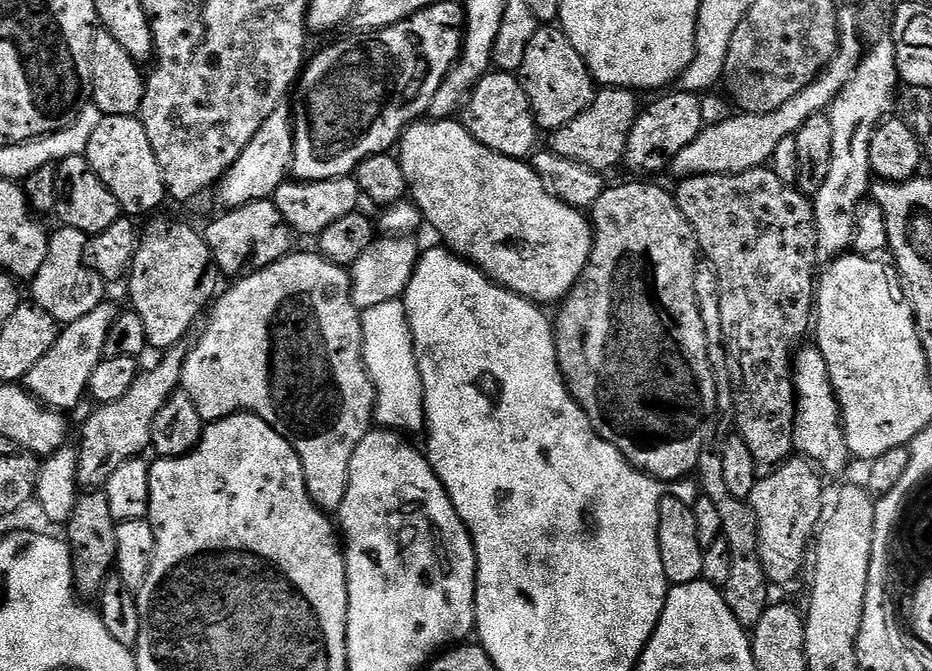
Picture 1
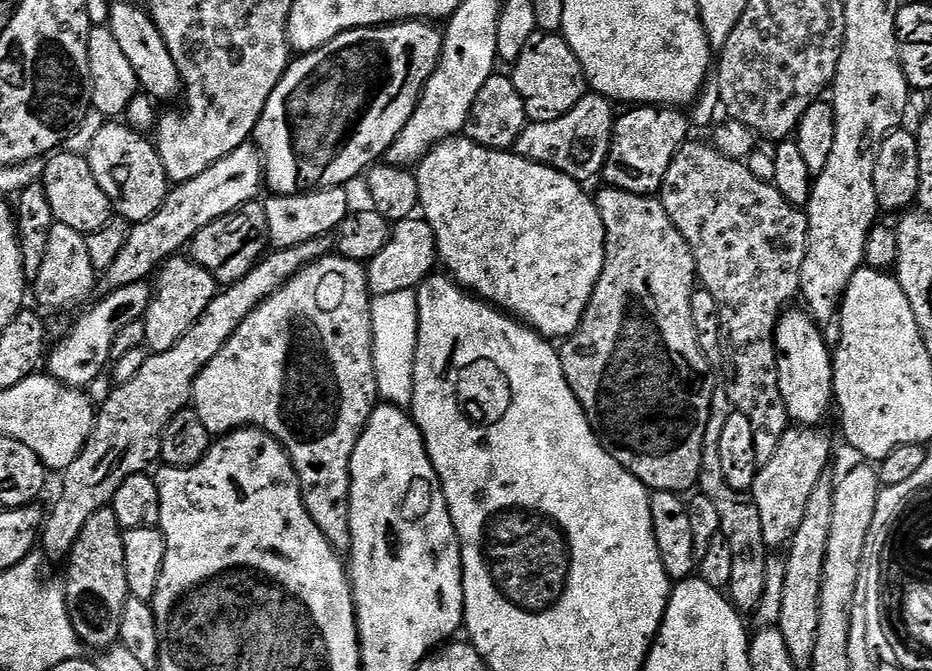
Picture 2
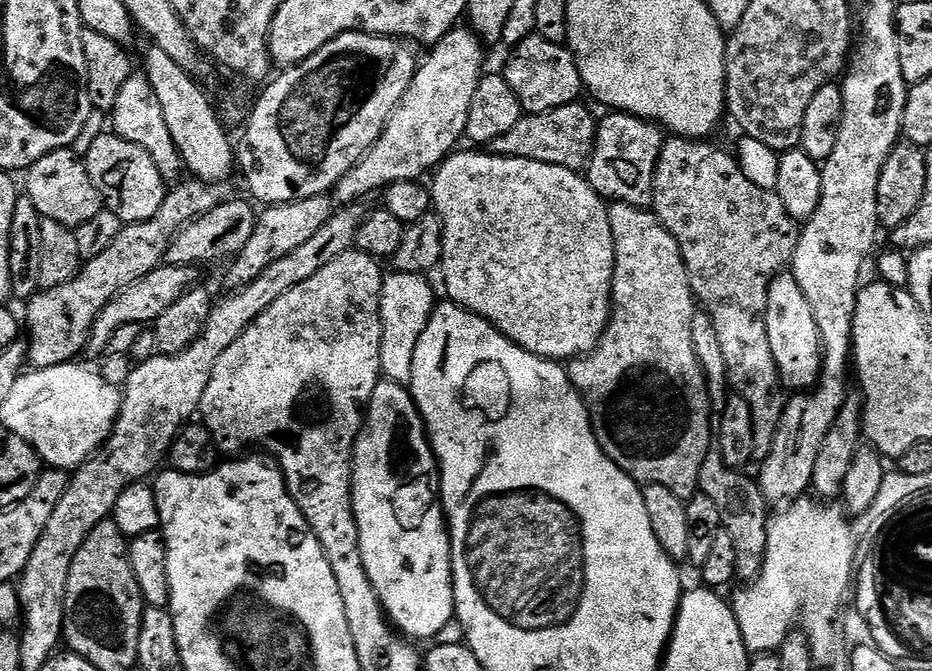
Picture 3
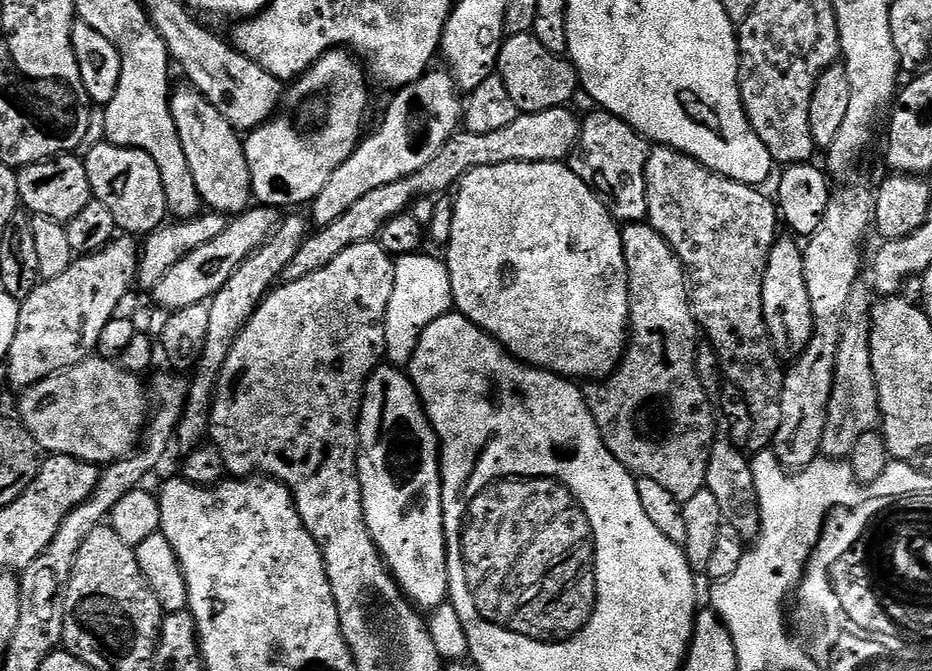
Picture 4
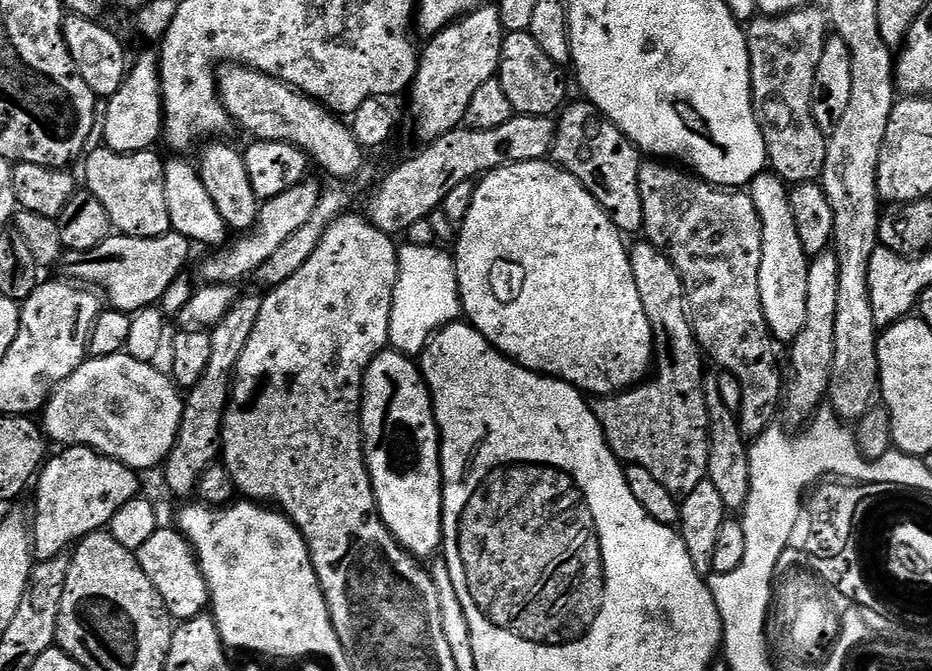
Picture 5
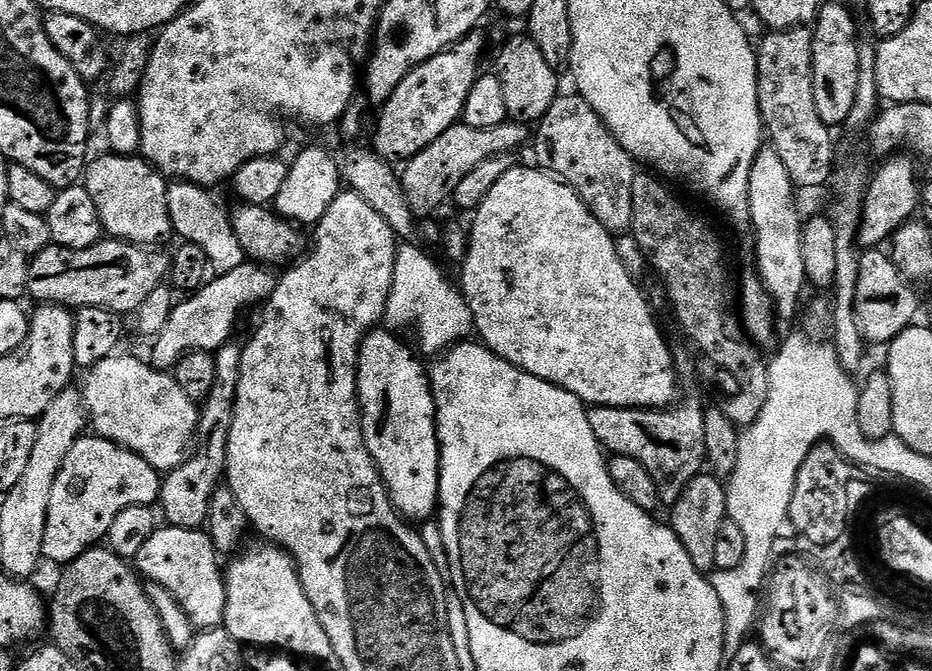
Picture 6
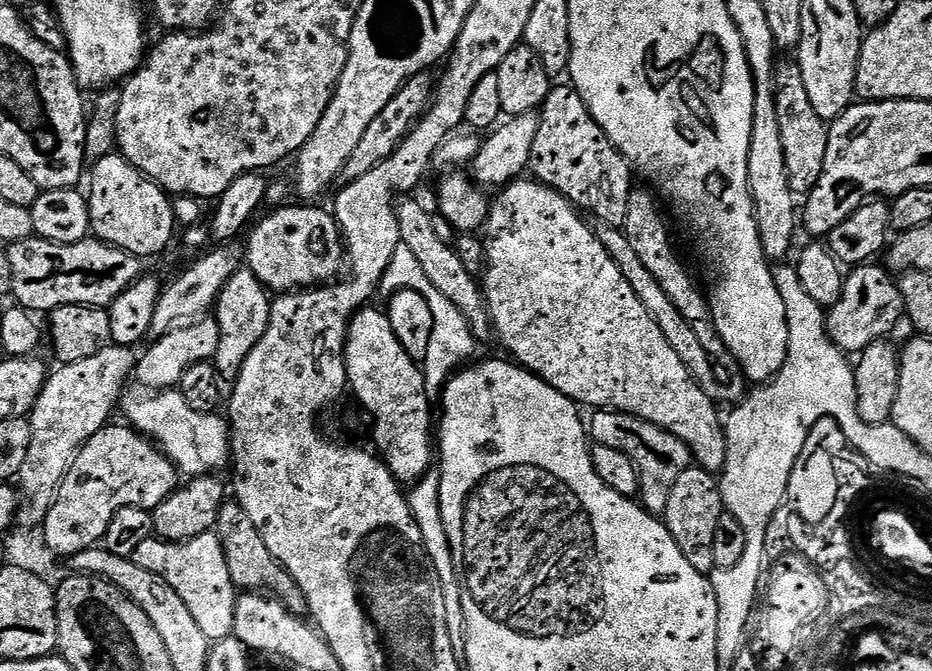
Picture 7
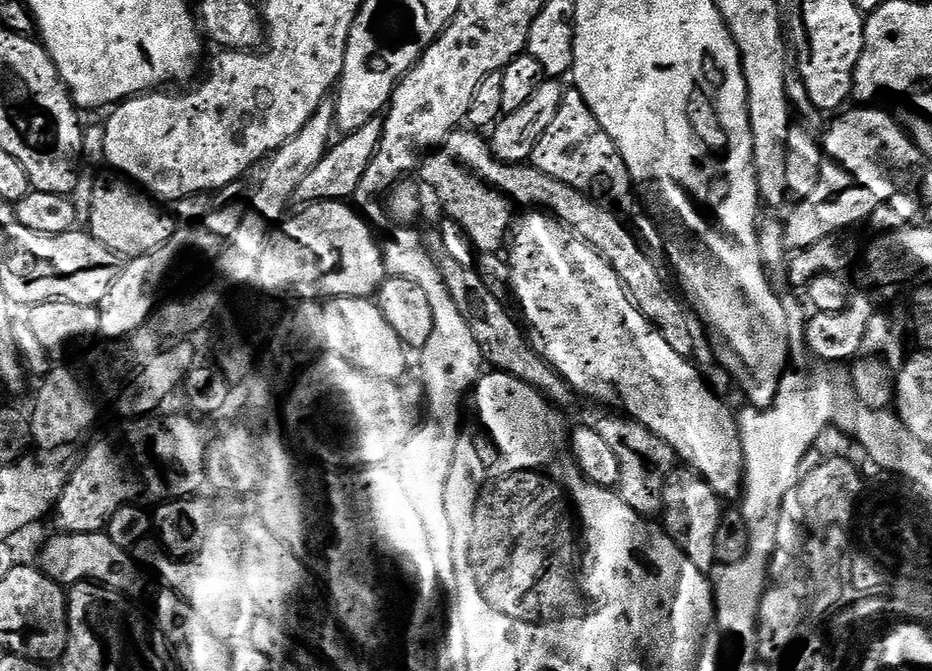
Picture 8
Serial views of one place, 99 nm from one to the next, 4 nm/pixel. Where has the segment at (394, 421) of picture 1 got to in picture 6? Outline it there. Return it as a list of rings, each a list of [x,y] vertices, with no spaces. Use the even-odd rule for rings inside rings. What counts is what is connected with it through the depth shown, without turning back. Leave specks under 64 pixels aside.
[[[404,242],[396,249],[394,282],[390,286],[383,323],[392,330],[416,328],[419,351],[425,357],[435,358],[447,352],[453,344],[467,341],[473,335],[474,325],[463,292],[453,281],[452,284],[448,281],[447,274],[423,252],[423,247],[416,246],[415,243]]]

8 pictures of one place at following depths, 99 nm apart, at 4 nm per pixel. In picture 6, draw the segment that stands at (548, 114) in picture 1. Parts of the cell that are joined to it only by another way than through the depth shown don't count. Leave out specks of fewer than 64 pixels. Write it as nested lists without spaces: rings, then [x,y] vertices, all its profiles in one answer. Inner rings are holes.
[[[526,34],[512,36],[500,48],[496,56],[496,68],[494,74],[498,82],[502,82],[504,101],[509,120],[525,126],[535,125],[554,106],[556,97],[561,95],[560,80],[557,69],[546,62],[542,50]]]

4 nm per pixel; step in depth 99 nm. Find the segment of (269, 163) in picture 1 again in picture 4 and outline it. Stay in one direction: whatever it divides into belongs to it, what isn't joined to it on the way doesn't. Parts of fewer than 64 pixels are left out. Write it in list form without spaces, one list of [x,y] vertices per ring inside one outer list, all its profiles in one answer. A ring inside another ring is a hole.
[[[121,235],[100,252],[73,259],[69,268],[57,277],[41,279],[38,287],[25,300],[20,301],[18,334],[14,334],[14,342],[10,346],[6,361],[8,382],[13,389],[32,388],[38,382],[82,363],[96,352],[98,338],[102,338],[106,322],[110,322],[117,315],[116,307],[127,298],[128,287],[137,279],[141,251],[141,245],[131,235]]]

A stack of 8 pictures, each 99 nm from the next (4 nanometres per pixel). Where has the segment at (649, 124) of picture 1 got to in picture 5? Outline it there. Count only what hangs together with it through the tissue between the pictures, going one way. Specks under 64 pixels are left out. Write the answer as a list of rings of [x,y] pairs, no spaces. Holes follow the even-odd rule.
[[[569,103],[556,120],[551,159],[564,168],[597,200],[622,234],[639,233],[644,227],[642,198],[638,194],[638,170],[642,153],[635,144],[605,118],[593,104]]]

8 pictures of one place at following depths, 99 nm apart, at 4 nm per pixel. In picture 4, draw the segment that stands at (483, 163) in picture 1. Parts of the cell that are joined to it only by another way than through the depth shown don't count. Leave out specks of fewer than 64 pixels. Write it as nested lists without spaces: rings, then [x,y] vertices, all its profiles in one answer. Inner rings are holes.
[[[538,162],[537,164],[503,164],[502,166],[478,166],[460,179],[452,200],[454,226],[450,226],[450,238],[446,245],[446,263],[452,287],[452,303],[455,311],[465,316],[474,326],[500,341],[505,352],[516,357],[523,364],[542,368],[555,376],[575,378],[577,381],[595,382],[609,376],[620,364],[624,350],[630,343],[628,311],[628,271],[624,257],[624,243],[620,237],[621,225],[608,213],[600,197],[593,192],[578,174],[569,170],[567,163]]]

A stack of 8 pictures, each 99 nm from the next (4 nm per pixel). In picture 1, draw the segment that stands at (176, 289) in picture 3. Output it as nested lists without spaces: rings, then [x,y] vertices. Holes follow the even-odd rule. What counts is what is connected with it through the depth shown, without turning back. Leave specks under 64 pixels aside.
[[[105,302],[91,310],[90,314],[67,325],[61,331],[54,347],[51,347],[42,360],[34,366],[34,370],[30,370],[30,374],[24,376],[23,387],[41,404],[46,404],[53,410],[78,407],[80,399],[85,399],[94,370],[104,359],[106,338],[110,334],[110,326],[114,326],[117,315],[118,308],[111,302]]]

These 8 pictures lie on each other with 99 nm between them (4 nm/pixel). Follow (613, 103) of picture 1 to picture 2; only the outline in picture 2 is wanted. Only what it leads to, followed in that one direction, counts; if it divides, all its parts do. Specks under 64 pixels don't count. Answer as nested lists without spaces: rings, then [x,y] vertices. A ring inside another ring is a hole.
[[[589,90],[584,93],[578,106],[574,106],[574,110],[566,110],[562,118],[554,118],[554,122],[528,123],[522,134],[518,134],[514,151],[523,160],[544,164],[575,180],[587,182],[595,176],[597,179],[604,171],[612,145],[612,131],[616,125],[612,108],[613,101]]]

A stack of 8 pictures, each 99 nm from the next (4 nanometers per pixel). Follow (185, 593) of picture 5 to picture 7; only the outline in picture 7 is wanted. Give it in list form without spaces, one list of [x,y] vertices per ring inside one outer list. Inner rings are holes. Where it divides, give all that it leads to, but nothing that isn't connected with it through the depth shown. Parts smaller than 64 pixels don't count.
[[[215,531],[198,534],[198,538],[190,538],[183,544],[175,544],[169,540],[153,538],[138,545],[138,550],[130,557],[142,570],[150,570],[150,574],[158,574],[174,590],[178,590],[178,598],[186,602],[186,610],[194,614],[194,622],[202,629],[202,634],[210,642],[215,642],[233,635],[234,614],[238,589],[230,578],[230,566],[226,566],[226,554],[222,550],[222,542]]]

